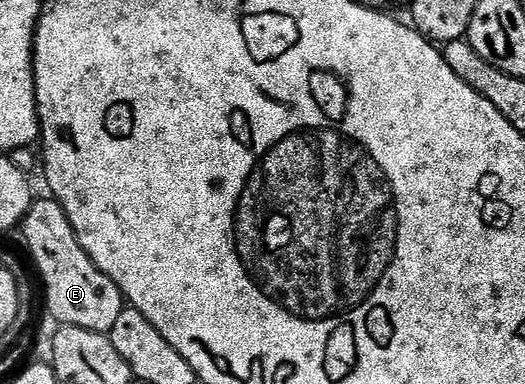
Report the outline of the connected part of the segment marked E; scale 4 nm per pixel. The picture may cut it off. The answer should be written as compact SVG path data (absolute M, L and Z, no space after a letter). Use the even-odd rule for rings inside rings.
M54 199L36 200L23 218L21 232L27 240L27 249L39 268L38 280L43 280L41 289L47 292L46 312L58 319L62 326L85 327L85 331L111 334L117 319L125 308L123 292L95 266L81 247L65 211Z

